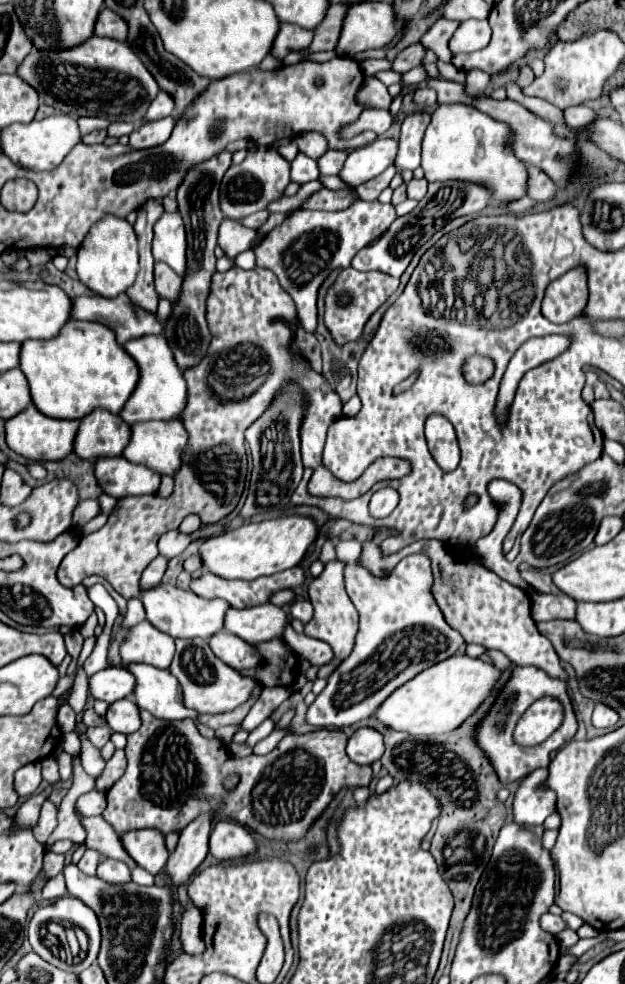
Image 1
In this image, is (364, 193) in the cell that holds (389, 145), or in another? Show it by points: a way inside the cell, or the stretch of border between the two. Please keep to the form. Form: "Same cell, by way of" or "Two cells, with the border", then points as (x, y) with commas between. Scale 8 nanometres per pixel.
Two cells, with the border (355, 187), (372, 178), (376, 178), (386, 168), (394, 165)

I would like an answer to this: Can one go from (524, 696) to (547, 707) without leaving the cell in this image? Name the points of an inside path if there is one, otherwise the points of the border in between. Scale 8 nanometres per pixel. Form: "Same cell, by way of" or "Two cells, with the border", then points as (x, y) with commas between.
Two cells, with the border (534, 745), (542, 744), (562, 725), (565, 711), (563, 711), (563, 704), (557, 698), (544, 696), (536, 700), (518, 720), (513, 733)

